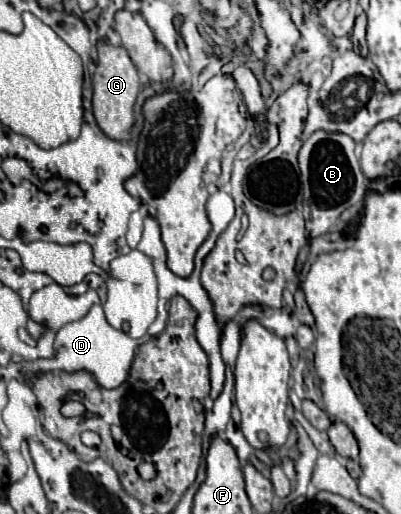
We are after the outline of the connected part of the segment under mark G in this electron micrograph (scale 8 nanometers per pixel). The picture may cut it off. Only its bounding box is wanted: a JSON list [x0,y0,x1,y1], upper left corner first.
[93,39,141,141]

